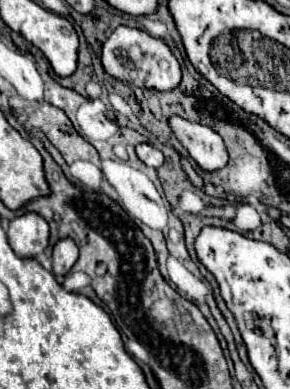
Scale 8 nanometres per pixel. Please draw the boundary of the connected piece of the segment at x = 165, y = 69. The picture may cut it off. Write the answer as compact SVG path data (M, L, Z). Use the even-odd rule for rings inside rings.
M117 27L103 43L103 69L121 81L135 83L137 87L151 87L157 91L171 91L181 83L181 67L163 39L155 39L145 31L133 27Z

